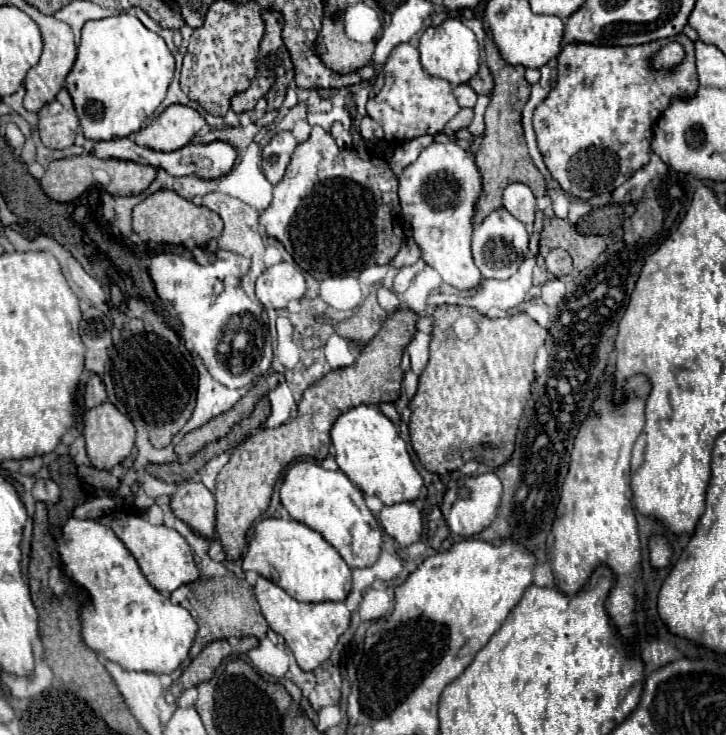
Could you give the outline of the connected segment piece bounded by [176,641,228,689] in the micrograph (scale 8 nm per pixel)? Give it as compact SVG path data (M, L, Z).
M214 641L214 643L206 645L202 649L202 653L188 665L188 669L182 673L182 677L176 683L184 685L184 689L188 689L188 687L196 687L196 685L208 681L226 655L228 655L226 641Z

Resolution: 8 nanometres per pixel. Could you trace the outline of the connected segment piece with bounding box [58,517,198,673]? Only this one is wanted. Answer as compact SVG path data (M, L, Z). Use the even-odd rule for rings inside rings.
M70 517L62 529L58 553L68 577L92 597L80 611L82 637L90 649L126 671L172 673L182 665L198 631L196 621L144 579L136 559L110 527Z

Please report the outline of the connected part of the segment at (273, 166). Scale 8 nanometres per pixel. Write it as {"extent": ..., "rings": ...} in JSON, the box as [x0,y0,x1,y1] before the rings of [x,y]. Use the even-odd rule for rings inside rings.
{"extent":[262,131,298,185],"rings":[[[282,131],[282,133],[274,135],[270,139],[270,143],[262,149],[262,157],[264,157],[262,169],[264,169],[266,179],[272,185],[280,183],[280,179],[284,177],[284,171],[286,171],[286,167],[290,163],[290,157],[292,157],[296,145],[298,143],[296,143],[294,135],[290,131]]]}

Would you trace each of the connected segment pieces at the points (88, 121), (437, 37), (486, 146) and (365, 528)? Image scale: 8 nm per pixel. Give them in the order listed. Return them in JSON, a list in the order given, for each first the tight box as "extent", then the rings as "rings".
[{"extent":[66,13,174,141],"rings":[[[122,13],[82,27],[78,57],[66,77],[86,139],[108,141],[140,131],[142,123],[162,103],[174,75],[174,57],[164,39],[146,29],[134,15]]]},{"extent":[418,19,480,85],"rings":[[[446,19],[436,27],[426,27],[420,35],[418,51],[424,71],[428,71],[434,77],[450,81],[452,85],[468,83],[478,73],[480,67],[480,47],[476,35],[458,19]]]},{"extent":[474,35,544,223],"rings":[[[486,35],[486,65],[494,77],[494,91],[492,91],[490,105],[484,115],[484,123],[486,123],[484,139],[482,139],[478,153],[474,155],[476,167],[482,177],[482,193],[476,203],[474,223],[480,223],[486,215],[490,215],[492,211],[502,207],[502,191],[508,183],[520,181],[520,183],[532,187],[532,193],[536,197],[540,197],[544,193],[544,177],[540,175],[540,171],[536,169],[536,165],[532,163],[532,159],[528,155],[522,121],[520,121],[522,107],[526,105],[526,101],[530,97],[530,83],[524,79],[524,67],[514,67],[514,65],[508,65],[506,61],[502,61],[490,35]]]},{"extent":[280,461,382,567],"rings":[[[296,461],[284,475],[280,499],[290,517],[322,533],[348,567],[370,567],[376,563],[382,549],[382,531],[370,527],[370,523],[378,523],[376,517],[366,507],[362,491],[340,469],[328,471],[312,461]]]}]

